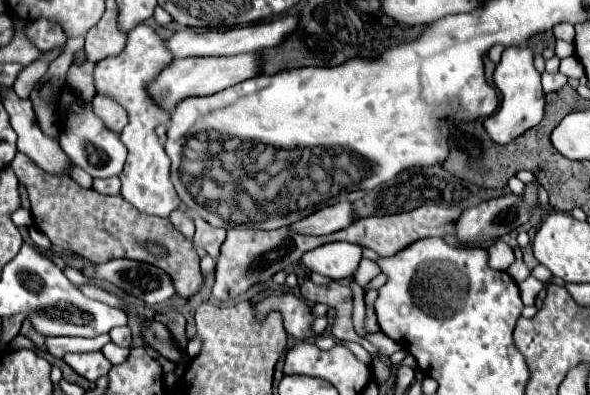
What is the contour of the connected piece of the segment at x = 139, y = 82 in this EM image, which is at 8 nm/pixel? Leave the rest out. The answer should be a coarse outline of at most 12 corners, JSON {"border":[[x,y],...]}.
{"border":[[147,24],[95,68],[127,112],[121,196],[167,218],[181,200],[155,134],[171,114],[147,86],[173,62]]}

